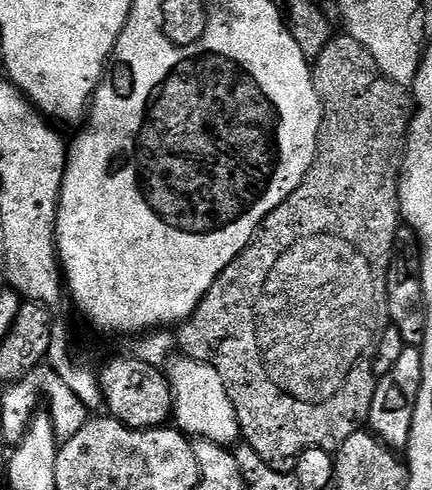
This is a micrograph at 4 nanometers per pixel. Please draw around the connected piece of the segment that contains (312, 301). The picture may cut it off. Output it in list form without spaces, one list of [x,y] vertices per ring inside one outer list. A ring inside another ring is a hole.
[[[334,35],[327,43],[327,47],[323,47],[323,55],[316,57],[312,70],[313,86],[321,97],[323,112],[317,130],[317,154],[303,183],[299,183],[293,194],[283,203],[279,203],[279,207],[275,207],[275,211],[271,211],[271,215],[263,219],[248,247],[239,254],[236,261],[232,261],[224,269],[219,279],[215,279],[215,283],[209,288],[199,307],[175,333],[180,352],[184,356],[192,357],[197,362],[205,362],[219,372],[227,389],[228,398],[235,407],[236,418],[239,419],[240,436],[265,465],[281,473],[289,473],[298,457],[309,448],[335,453],[368,420],[371,399],[374,398],[379,379],[369,360],[363,359],[359,362],[357,360],[374,345],[383,325],[381,315],[383,300],[386,298],[386,278],[391,272],[389,264],[393,261],[393,244],[397,241],[397,221],[399,225],[402,220],[397,187],[401,179],[411,116],[411,97],[406,86],[397,85],[391,78],[385,76],[373,56],[354,37]]]

